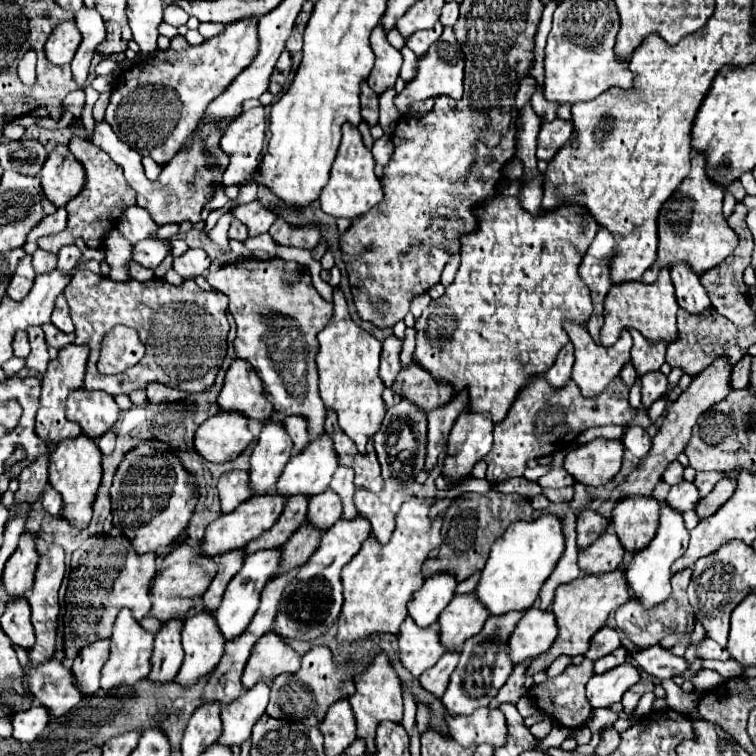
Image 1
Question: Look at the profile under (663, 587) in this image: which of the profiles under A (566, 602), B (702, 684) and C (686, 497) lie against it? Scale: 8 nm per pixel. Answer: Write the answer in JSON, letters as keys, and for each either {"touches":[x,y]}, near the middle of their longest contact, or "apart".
{"A":{"touches":[626,581]},"B":"apart","C":{"touches":[673,508]}}

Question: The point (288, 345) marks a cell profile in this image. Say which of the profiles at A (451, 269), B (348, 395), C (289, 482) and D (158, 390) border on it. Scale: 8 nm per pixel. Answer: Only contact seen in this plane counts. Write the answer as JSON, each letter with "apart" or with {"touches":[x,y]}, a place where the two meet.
{"A":"apart","B":{"touches":[316,356]},"C":{"touches":[317,437]},"D":"apart"}

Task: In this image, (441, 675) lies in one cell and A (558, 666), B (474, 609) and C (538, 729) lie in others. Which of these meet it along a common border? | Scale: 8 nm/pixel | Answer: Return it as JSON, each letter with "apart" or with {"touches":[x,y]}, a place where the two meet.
{"A":"apart","B":{"touches":[452,651]},"C":"apart"}

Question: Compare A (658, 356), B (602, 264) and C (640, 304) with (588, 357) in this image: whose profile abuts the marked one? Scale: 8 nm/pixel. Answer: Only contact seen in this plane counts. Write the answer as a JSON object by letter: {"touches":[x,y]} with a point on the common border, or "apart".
{"A":{"touches":[631,345]},"B":{"touches":[589,334]},"C":{"touches":[616,340]}}

